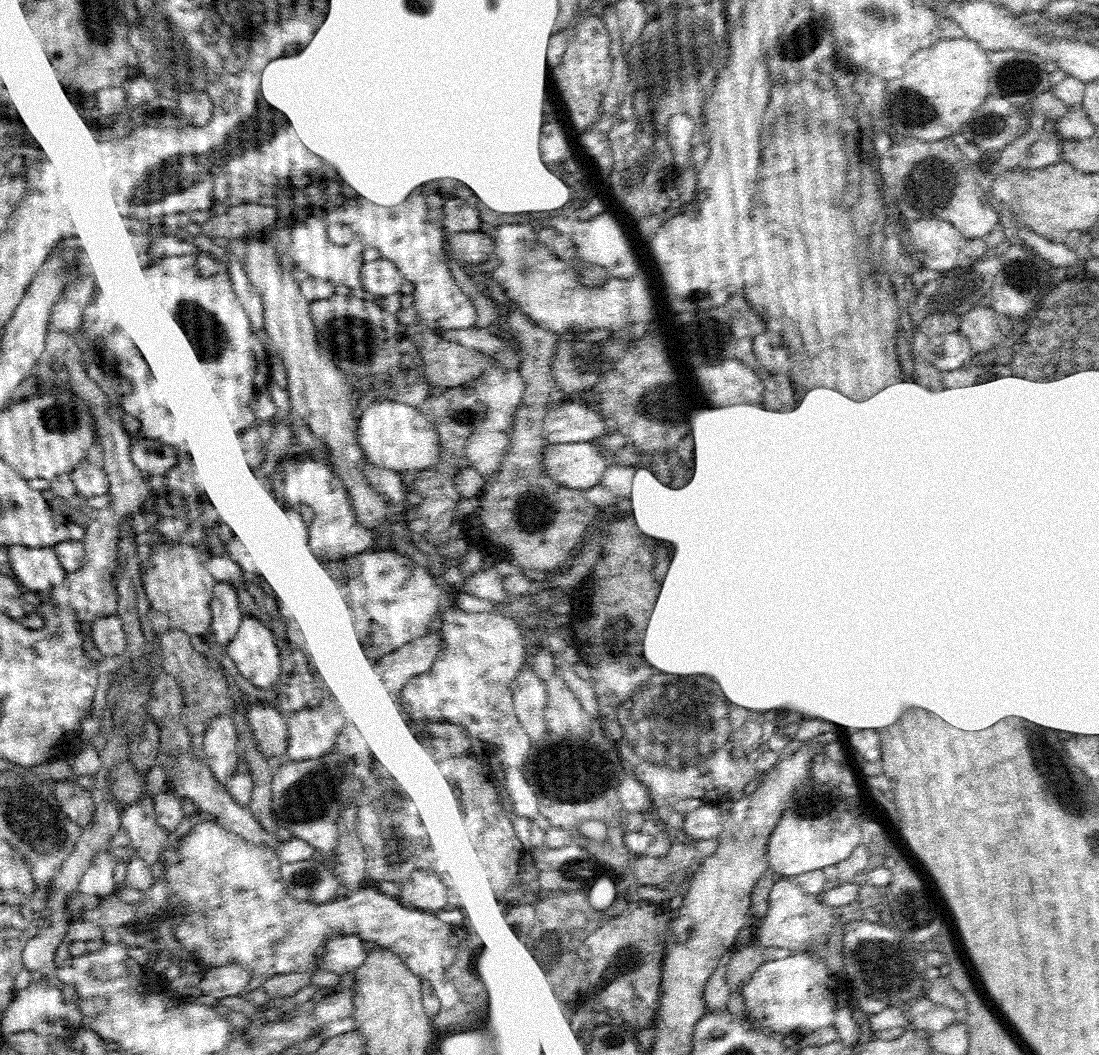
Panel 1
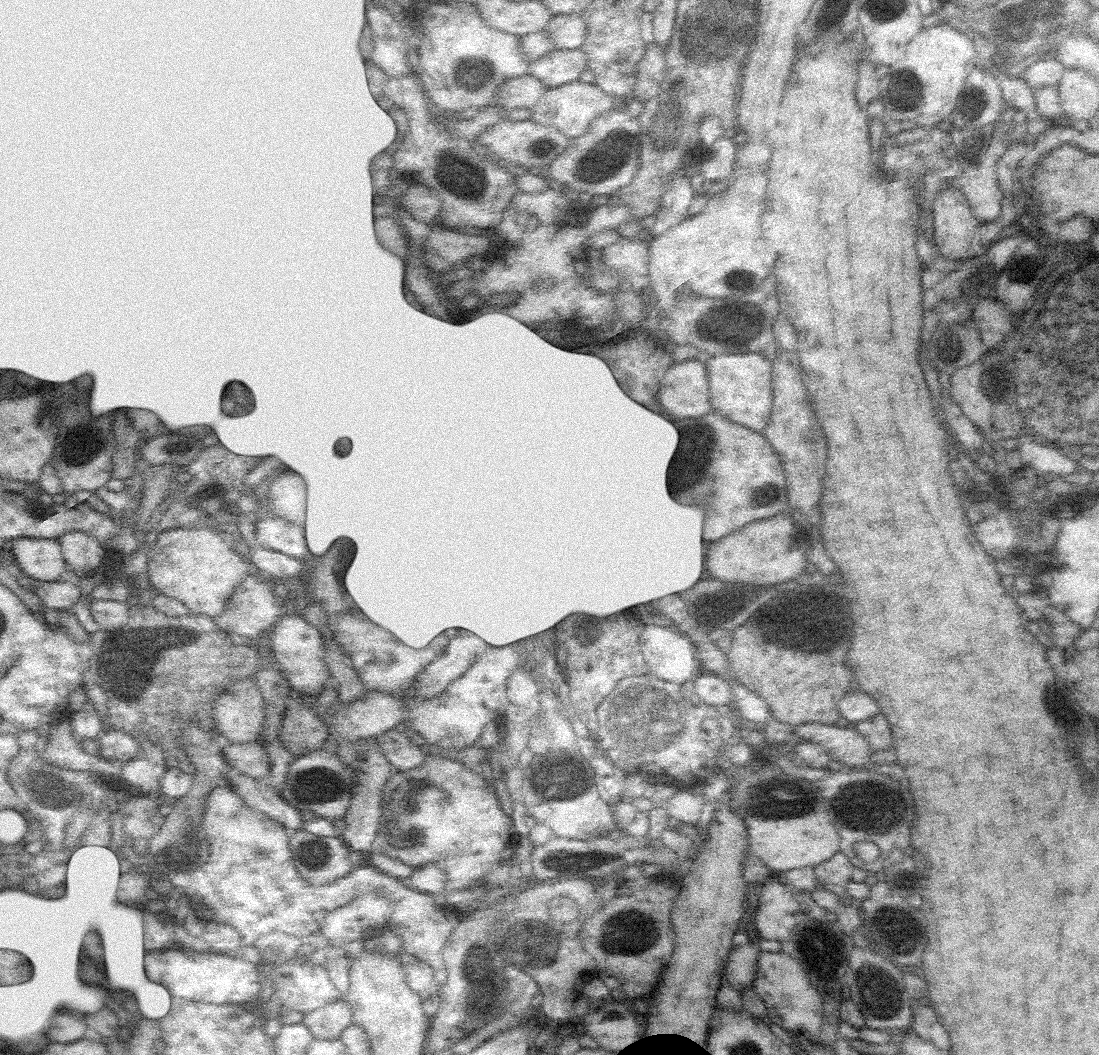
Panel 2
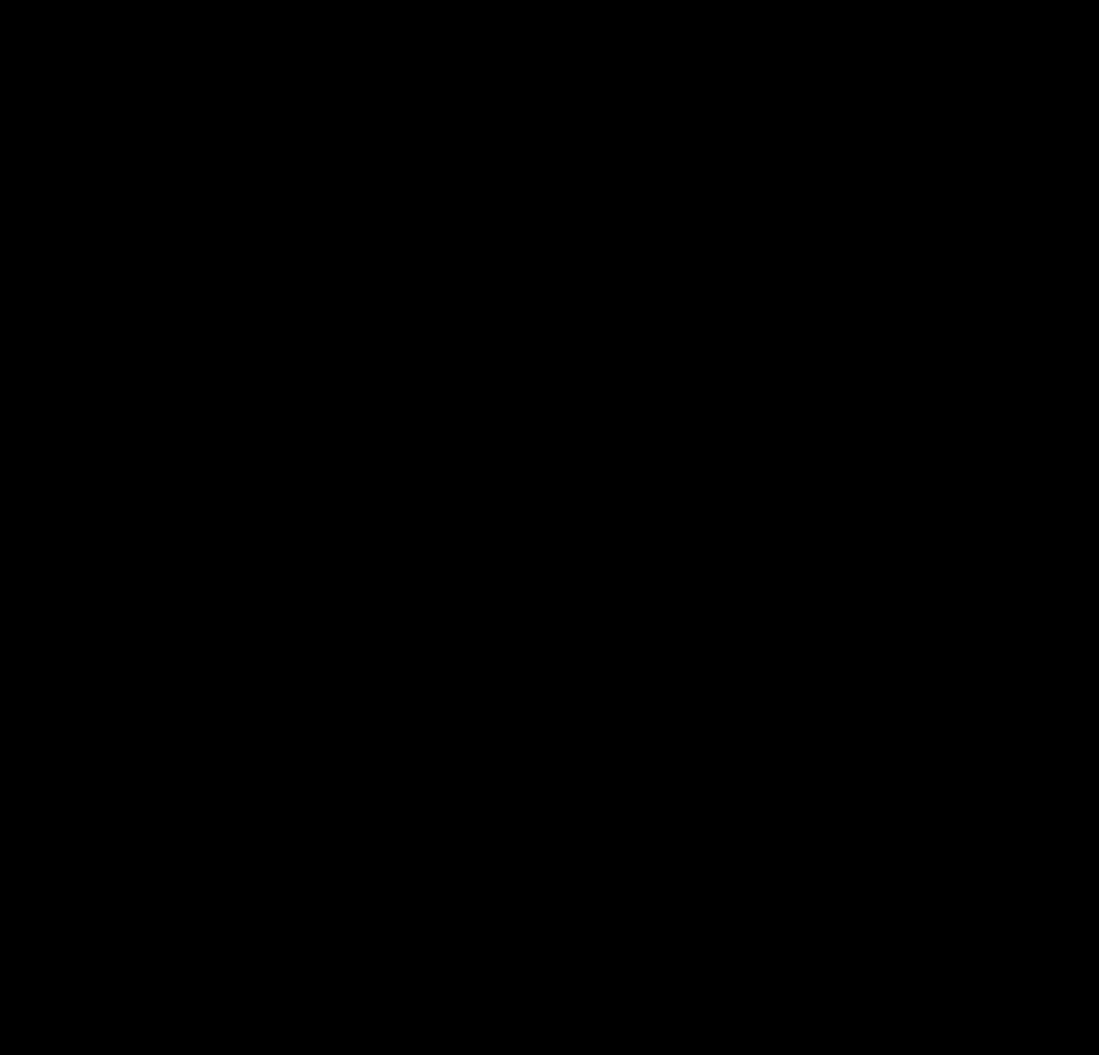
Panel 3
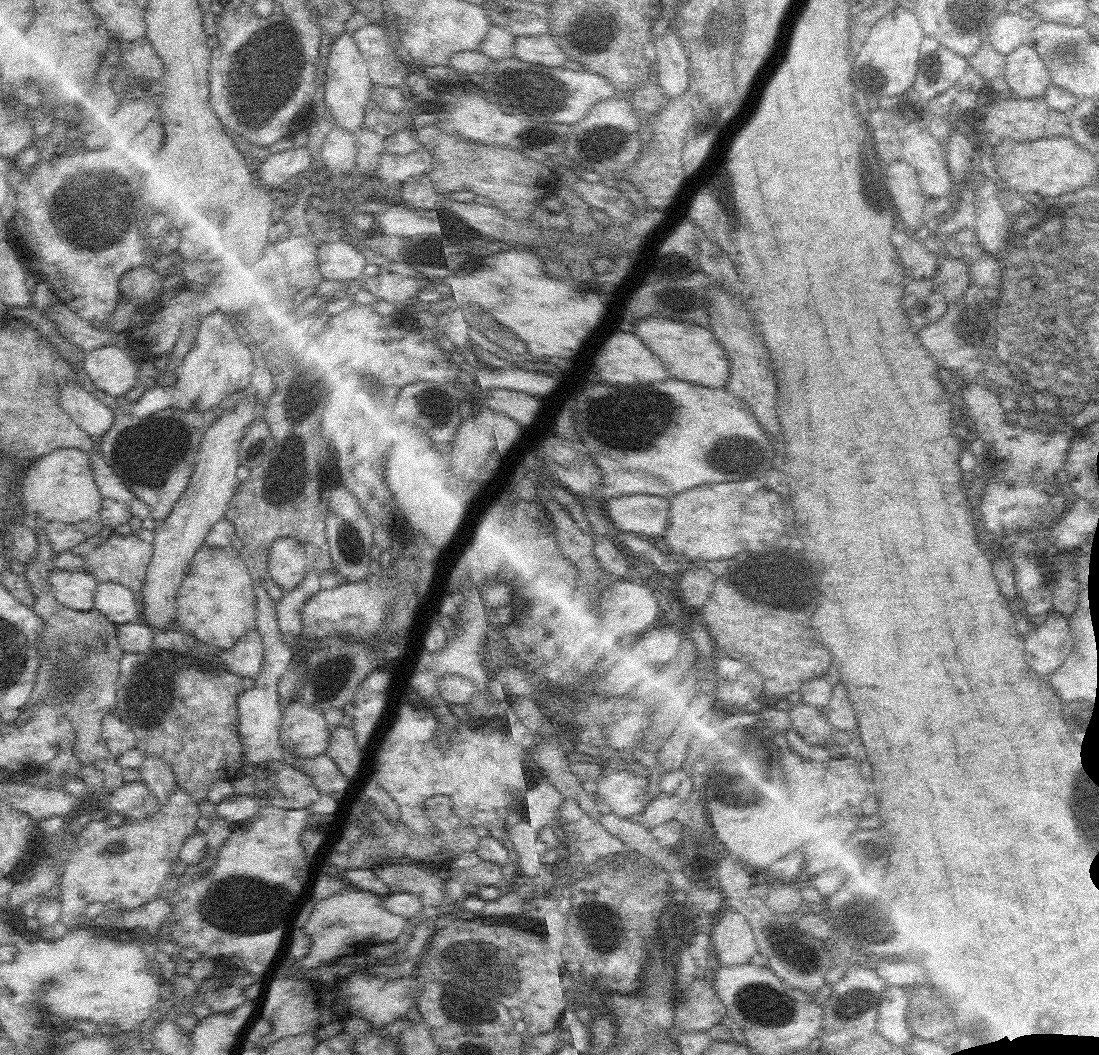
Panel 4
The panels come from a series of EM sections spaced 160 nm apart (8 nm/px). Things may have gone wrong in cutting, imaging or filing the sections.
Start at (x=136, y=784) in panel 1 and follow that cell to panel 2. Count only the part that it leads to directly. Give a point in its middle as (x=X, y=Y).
(x=117, y=746)

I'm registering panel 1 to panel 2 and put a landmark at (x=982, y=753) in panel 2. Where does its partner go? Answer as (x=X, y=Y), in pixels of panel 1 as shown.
(x=956, y=764)

